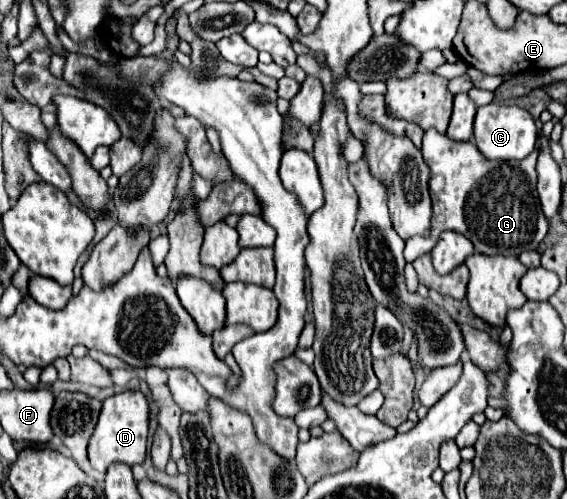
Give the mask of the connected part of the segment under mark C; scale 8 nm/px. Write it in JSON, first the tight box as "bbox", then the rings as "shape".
{"bbox":[475,104,537,160],"shape":[[[487,104],[475,114],[475,146],[489,160],[523,160],[537,146],[537,126],[531,114],[515,104]]]}

